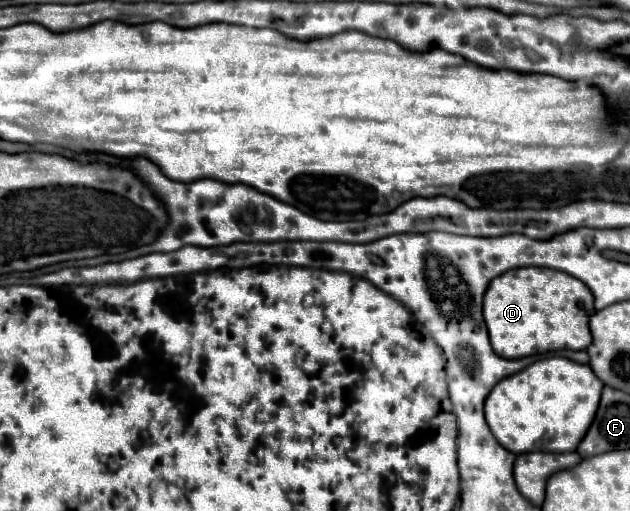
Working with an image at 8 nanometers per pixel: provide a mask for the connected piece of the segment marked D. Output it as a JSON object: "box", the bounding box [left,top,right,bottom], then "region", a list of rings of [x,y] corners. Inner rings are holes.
{"box":[483,268,595,358],"region":[[[515,268],[501,276],[497,276],[483,298],[483,318],[489,328],[491,346],[503,358],[523,358],[531,354],[545,354],[555,350],[585,350],[591,344],[589,332],[589,316],[595,312],[593,296],[589,288],[565,272],[549,270],[549,268]]]}

